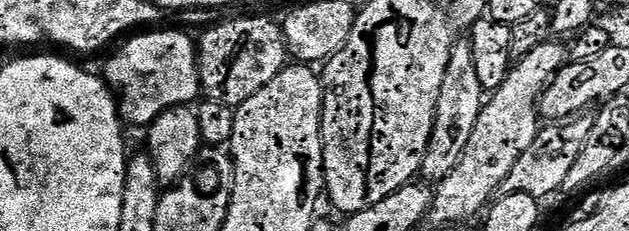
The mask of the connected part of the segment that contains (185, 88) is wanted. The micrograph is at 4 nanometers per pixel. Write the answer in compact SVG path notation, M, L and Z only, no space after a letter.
M156 30L153 34L144 33L148 32L137 33L123 43L126 48L132 48L130 52L134 62L132 70L126 68L120 72L102 74L107 84L114 84L114 78L116 78L118 88L112 90L118 90L115 100L121 119L127 125L129 122L130 125L141 126L141 128L151 126L167 110L195 103L202 94L198 46L194 38L183 34L180 30Z

